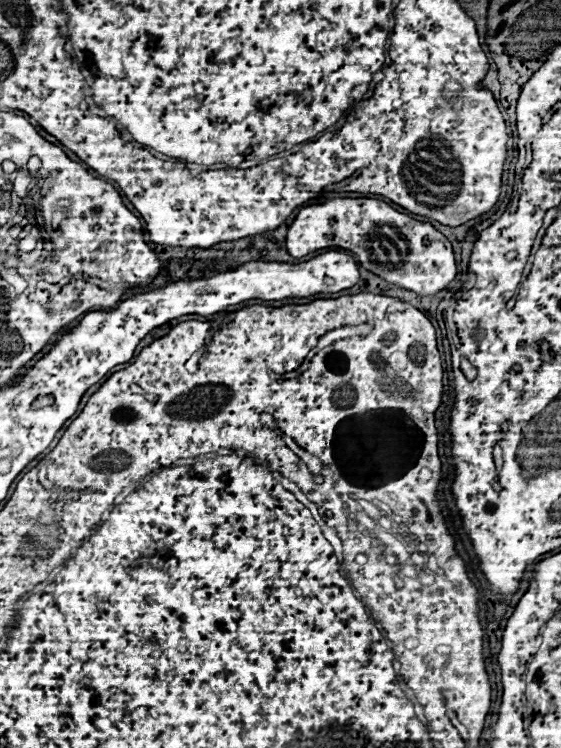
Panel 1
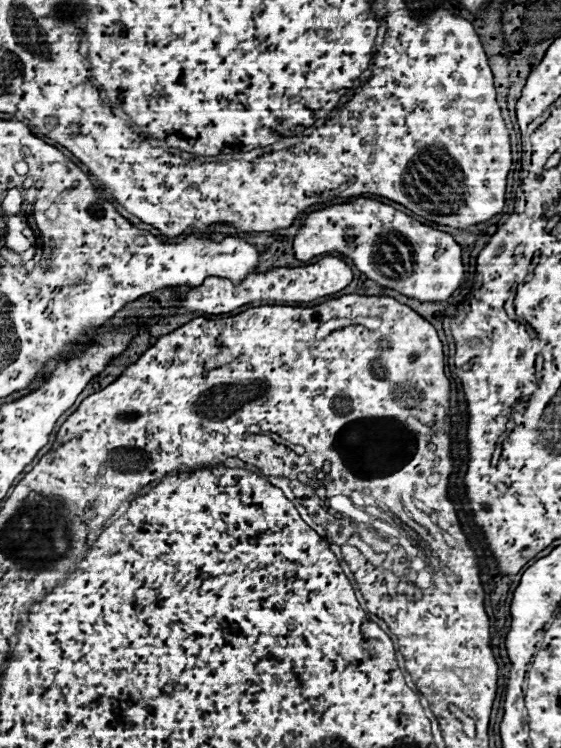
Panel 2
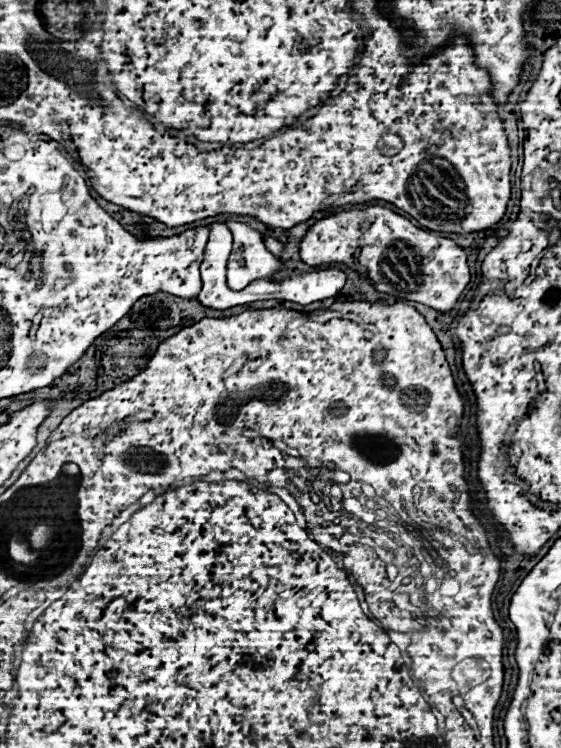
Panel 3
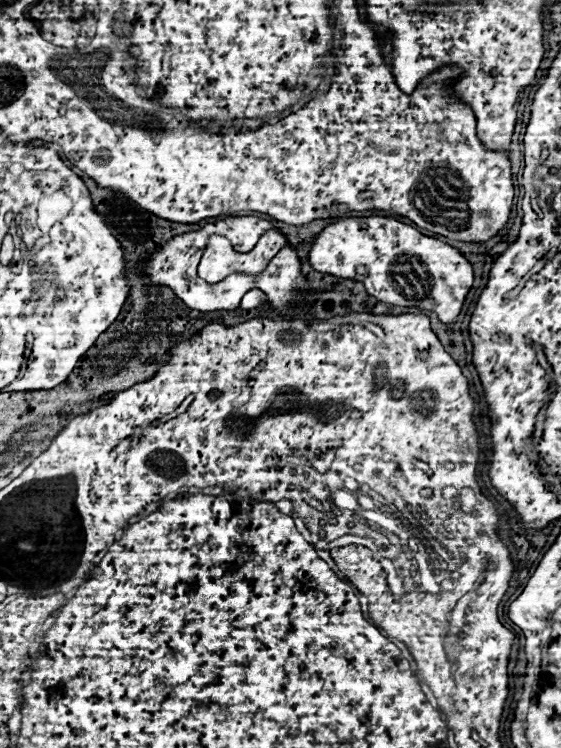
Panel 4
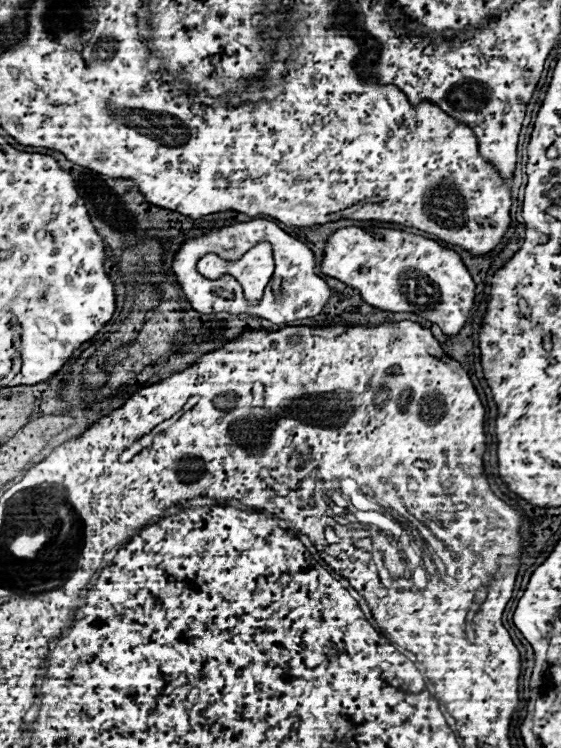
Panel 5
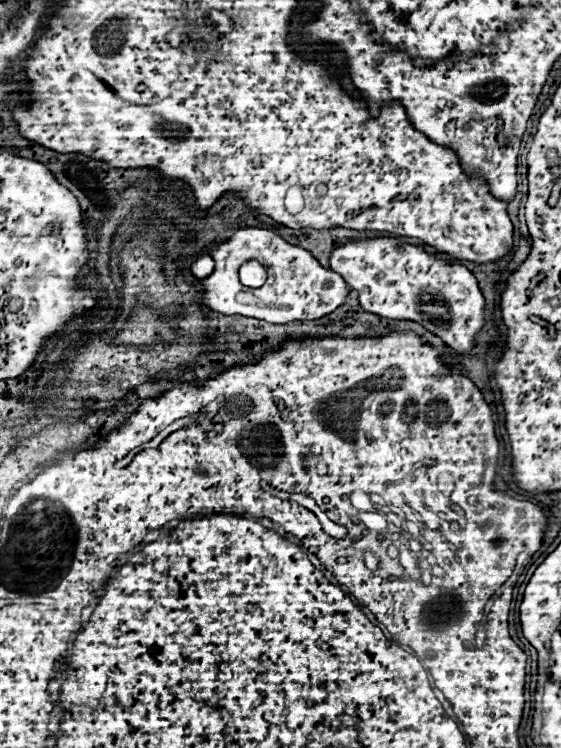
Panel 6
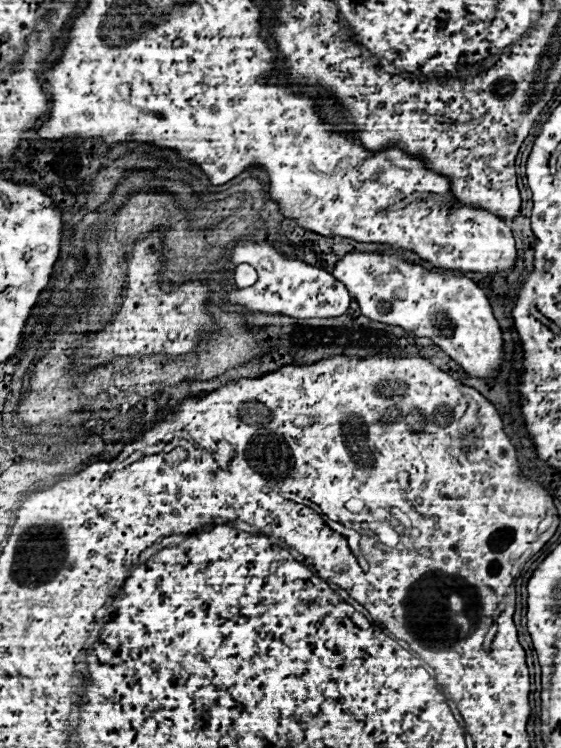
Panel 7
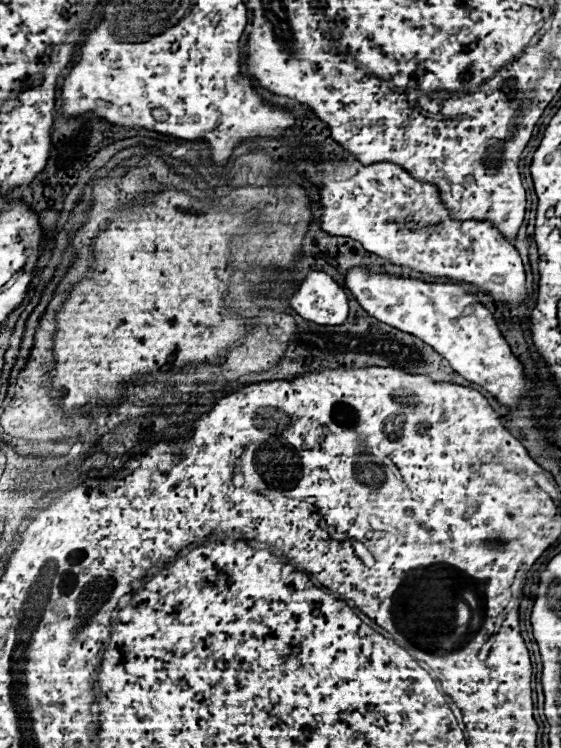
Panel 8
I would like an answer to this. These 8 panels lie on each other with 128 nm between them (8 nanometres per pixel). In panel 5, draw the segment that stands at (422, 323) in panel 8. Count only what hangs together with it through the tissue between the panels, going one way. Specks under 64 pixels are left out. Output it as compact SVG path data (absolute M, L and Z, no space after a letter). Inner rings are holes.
M358 226L342 228L328 236L320 270L360 290L362 300L370 306L392 312L416 312L440 324L448 336L456 336L462 330L474 304L476 286L462 258L436 240L404 230L376 228L368 232Z

